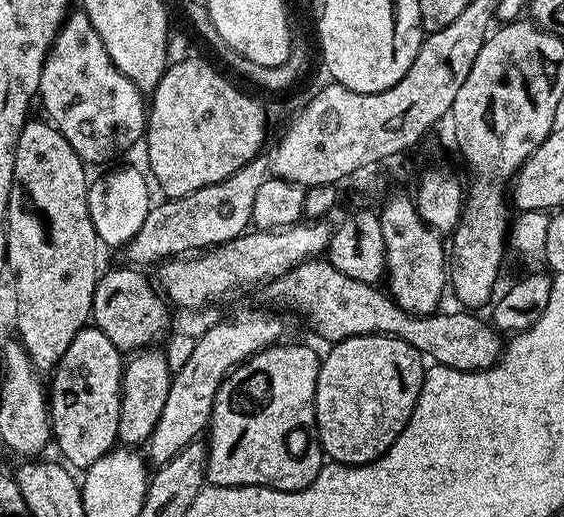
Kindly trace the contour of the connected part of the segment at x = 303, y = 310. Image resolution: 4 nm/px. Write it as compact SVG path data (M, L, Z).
M324 258L309 259L305 263L280 275L275 280L277 299L285 307L298 311L301 315L309 315L309 323L322 335L329 339L330 344L340 339L356 335L390 335L396 339L407 341L416 351L420 351L426 360L442 367L450 367L456 371L487 371L501 357L503 339L496 327L480 319L480 314L470 313L465 309L456 309L450 315L434 313L432 315L410 315L409 312L395 302L393 296L386 293L380 286L363 281L355 281L355 277L347 277L339 273Z

